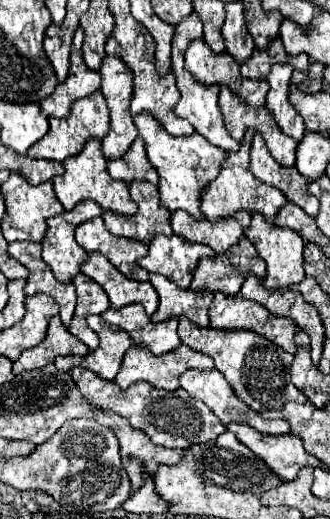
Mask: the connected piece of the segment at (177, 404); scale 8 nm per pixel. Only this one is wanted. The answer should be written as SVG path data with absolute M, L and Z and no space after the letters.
M81 367L71 369L71 379L75 381L77 389L91 405L103 411L113 411L129 419L131 427L143 431L155 445L161 445L167 449L185 449L193 443L207 443L225 431L225 425L213 415L213 411L205 403L191 399L183 389L163 391L163 389L151 387L145 381L139 381L131 385L127 391L121 391L115 385L115 381L105 381L97 377L95 373Z

